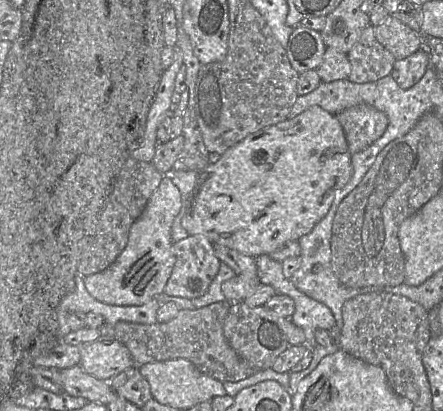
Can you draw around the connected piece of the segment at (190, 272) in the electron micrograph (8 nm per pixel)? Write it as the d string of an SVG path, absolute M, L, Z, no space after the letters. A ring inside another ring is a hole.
M188 236L173 243L175 264L163 293L195 299L208 290L220 268L213 244L203 236Z

